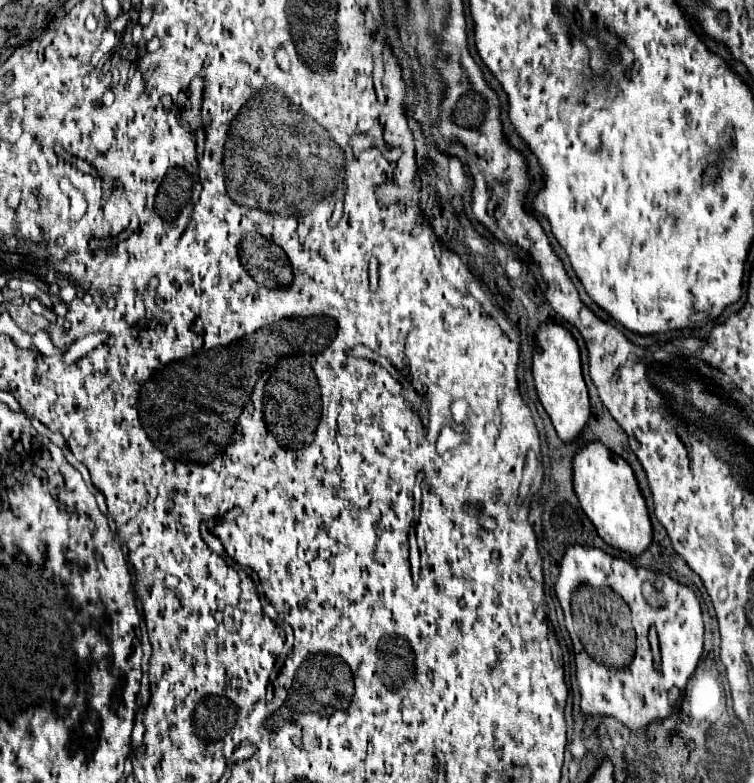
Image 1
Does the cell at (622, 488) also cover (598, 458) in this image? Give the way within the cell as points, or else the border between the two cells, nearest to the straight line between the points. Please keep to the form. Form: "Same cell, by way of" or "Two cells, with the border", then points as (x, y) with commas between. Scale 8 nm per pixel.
Same cell, by way of (619, 486)

